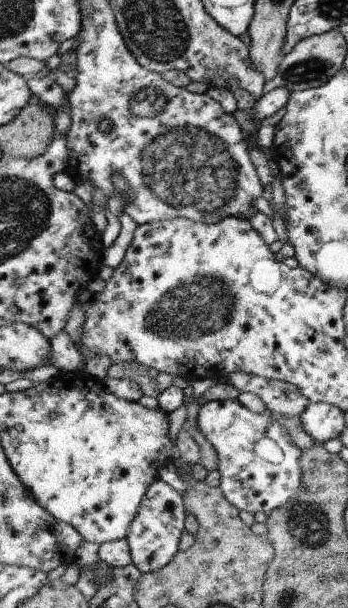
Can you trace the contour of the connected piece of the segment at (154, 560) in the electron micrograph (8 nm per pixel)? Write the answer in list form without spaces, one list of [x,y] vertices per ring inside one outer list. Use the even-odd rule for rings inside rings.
[[[160,479],[150,487],[139,511],[139,517],[131,525],[130,534],[127,537],[132,547],[134,563],[143,570],[144,574],[158,572],[180,550],[179,543],[183,535],[186,515],[180,492]]]

